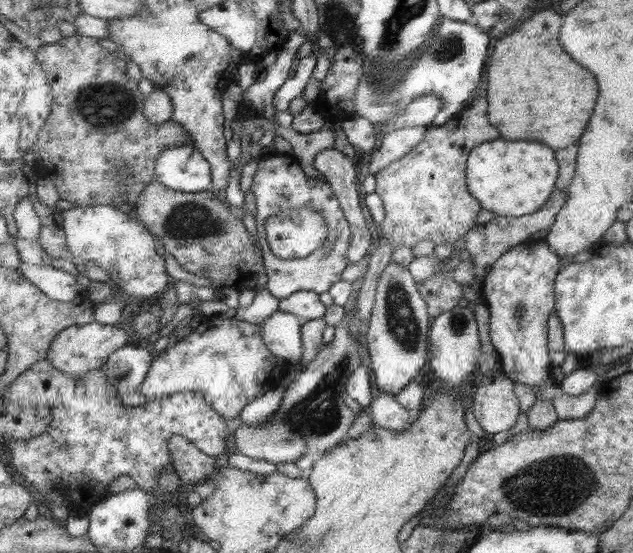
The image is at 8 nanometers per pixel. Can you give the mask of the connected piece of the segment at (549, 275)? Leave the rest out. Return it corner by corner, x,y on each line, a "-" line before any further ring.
543,240
522,243
514,248
509,248
506,253
503,253
500,259
491,267
490,271
486,273
486,276
483,277
482,289
480,290
483,305
485,305
488,311
487,330
489,330
489,339
491,345
494,346
499,354
499,369
501,373
513,383
522,383
532,387
535,400
545,400
547,398
547,400
551,401
559,421
578,420
589,415
594,409
599,390
599,388
593,386
585,393
569,397
559,387
553,387
553,385
547,383
549,367
547,367
547,347
545,347
545,341
547,341
548,337
545,337
547,335
545,323
547,323
549,315
554,309
555,276
558,275
561,265
557,254
552,253
550,247

